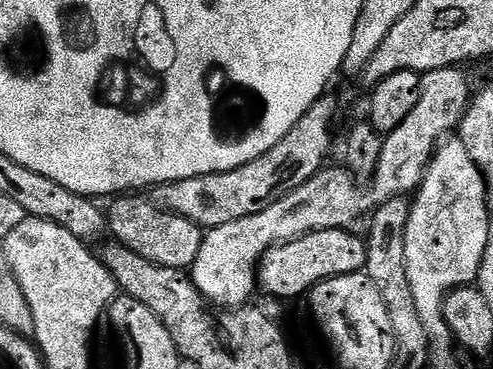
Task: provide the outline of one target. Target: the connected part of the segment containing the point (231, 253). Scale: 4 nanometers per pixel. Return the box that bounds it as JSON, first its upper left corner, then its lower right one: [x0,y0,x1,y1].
[188,67,472,310]

